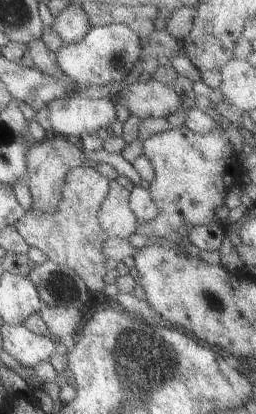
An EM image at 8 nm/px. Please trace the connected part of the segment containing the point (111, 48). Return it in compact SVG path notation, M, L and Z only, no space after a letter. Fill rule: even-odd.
M112 24L94 26L76 43L64 44L54 53L54 63L63 75L87 86L105 86L128 76L140 55L142 39L127 27Z

